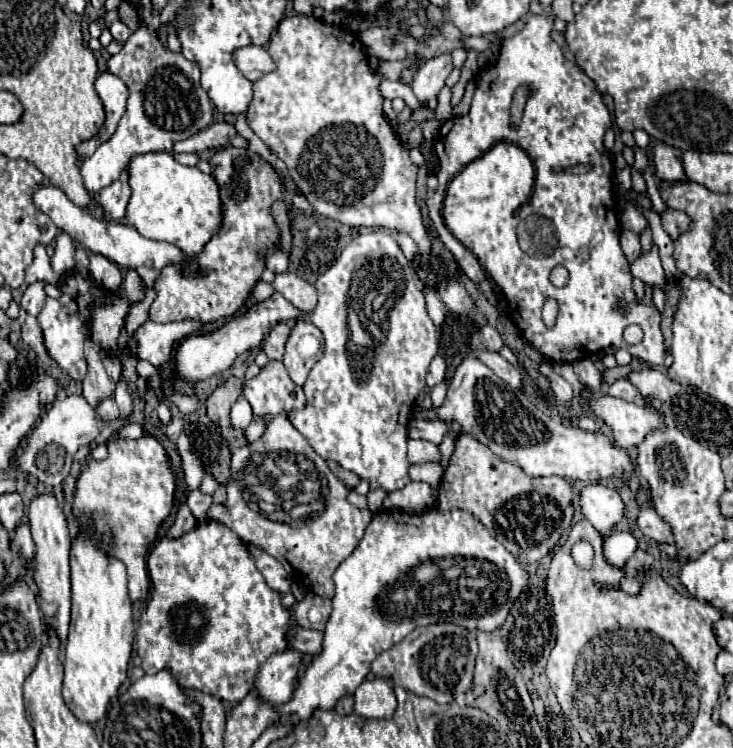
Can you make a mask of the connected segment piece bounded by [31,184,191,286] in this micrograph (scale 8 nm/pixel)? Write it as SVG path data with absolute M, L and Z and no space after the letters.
M39 184L37 190L33 192L31 196L33 204L43 212L47 214L53 224L63 230L65 234L69 234L75 242L79 242L83 248L91 250L93 254L101 254L105 258L109 258L111 262L123 266L123 268L133 268L137 270L137 274L145 280L147 286L151 286L159 272L165 268L165 264L189 264L191 258L187 258L177 246L169 244L169 242L159 242L159 240L149 240L145 236L141 236L133 226L127 226L127 224L117 224L117 222L111 222L111 220L103 220L103 218L95 218L91 216L85 208L73 204L63 190L59 190L57 186L53 184Z

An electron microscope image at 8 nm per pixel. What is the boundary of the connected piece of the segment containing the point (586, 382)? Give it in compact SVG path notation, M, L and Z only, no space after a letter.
M583 358L583 360L573 362L573 368L575 368L575 374L577 374L579 382L581 382L587 390L595 392L595 390L601 388L601 372L593 366L593 362L591 362L589 358Z

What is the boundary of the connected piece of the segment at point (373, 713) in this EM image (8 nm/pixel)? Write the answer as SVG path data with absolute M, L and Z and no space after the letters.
M383 678L365 680L355 690L355 714L363 718L391 718L397 708L397 698L391 682Z

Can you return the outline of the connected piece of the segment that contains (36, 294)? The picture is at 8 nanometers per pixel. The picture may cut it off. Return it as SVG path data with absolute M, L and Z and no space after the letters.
M35 282L31 286L27 286L27 290L23 292L23 298L21 298L21 308L25 308L29 314L37 316L45 304L45 284L47 282Z

